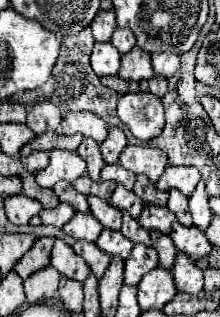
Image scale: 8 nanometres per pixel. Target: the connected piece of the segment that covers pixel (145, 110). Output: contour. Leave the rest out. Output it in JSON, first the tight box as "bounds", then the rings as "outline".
{"bounds":[117,92,165,140],"outline":[[[147,92],[123,94],[117,102],[117,116],[139,140],[151,140],[159,136],[165,126],[161,100]]]}

